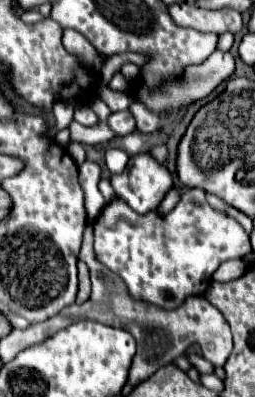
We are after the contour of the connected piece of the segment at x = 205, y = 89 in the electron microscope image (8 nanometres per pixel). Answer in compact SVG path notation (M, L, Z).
M215 51L209 59L201 65L193 65L185 69L185 77L177 83L169 83L159 91L147 93L145 89L139 91L141 101L153 109L177 109L181 105L191 105L195 99L207 97L221 81L233 75L233 55L225 51Z

